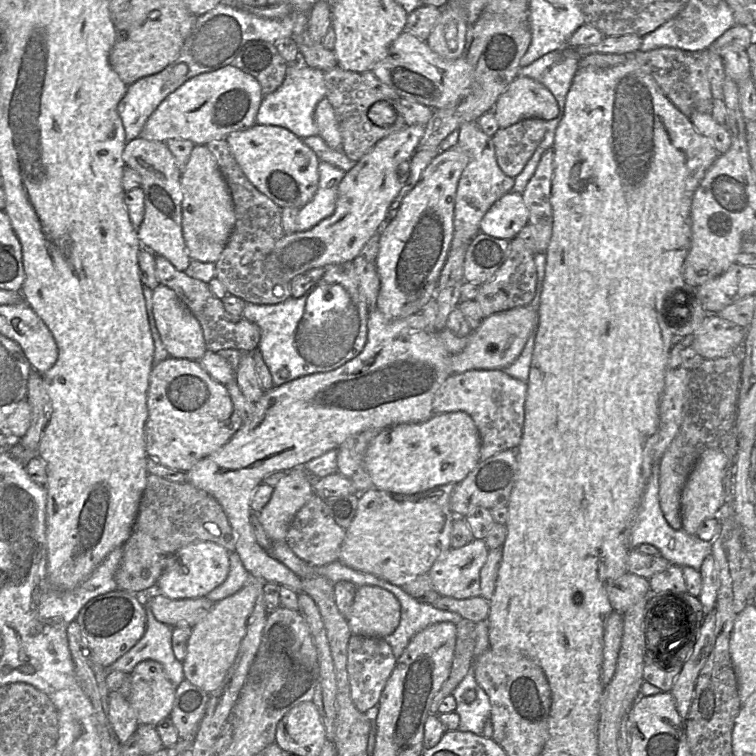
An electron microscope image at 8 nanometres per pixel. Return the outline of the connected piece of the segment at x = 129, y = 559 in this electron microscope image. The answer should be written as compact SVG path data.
M148 473L132 533L121 547L122 557L114 575L117 590L132 594L155 591L164 570L174 562L175 554L182 547L194 542L212 542L225 548L229 553L235 551L235 533L222 506L209 493L188 482L170 482Z

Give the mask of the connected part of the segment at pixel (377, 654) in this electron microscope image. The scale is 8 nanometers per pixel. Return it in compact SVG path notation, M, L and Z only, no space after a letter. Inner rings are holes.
M351 635L347 646L347 672L352 701L361 713L366 713L378 704L396 662L391 646L383 637Z

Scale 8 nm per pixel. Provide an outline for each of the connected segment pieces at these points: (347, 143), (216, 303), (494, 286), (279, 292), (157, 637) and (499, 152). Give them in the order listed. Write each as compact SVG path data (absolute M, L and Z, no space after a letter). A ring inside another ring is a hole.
M337 66L324 73L324 82L326 97L334 109L341 133L341 150L350 160L358 162L377 142L407 126L401 111L396 112L395 122L388 127L379 127L368 118L370 106L383 98L365 83L362 74Z
M155 255L155 275L160 285L173 290L179 300L199 322L206 351L218 353L221 350L234 349L242 353L253 353L260 340L259 327L243 316L234 317L228 314L222 300L216 298L208 283L189 277L185 272L177 271L163 256Z
M516 236L509 242L508 254L504 263L489 281L480 285L474 300L480 305L484 317L487 317L493 313L529 305L535 296L536 284L535 253Z
M225 139L206 144L228 185L235 211L235 226L215 263L217 278L227 294L255 305L276 305L291 298L290 283L269 278L264 271L264 261L276 242L284 235L281 209L270 198L258 191L245 176L233 157Z
M146 609L146 631L142 638L111 666L105 668L105 677L111 672L131 674L136 665L145 660L160 663L174 688L185 679L183 663L175 657L172 649L172 628L156 620L152 611Z
M529 118L496 131L492 141L497 164L504 174L515 178L523 171L546 133L546 122Z

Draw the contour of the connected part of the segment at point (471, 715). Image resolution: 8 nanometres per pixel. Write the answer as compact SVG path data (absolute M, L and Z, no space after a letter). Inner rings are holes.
M473 665L463 680L453 690L452 695L456 700L455 712L460 717L458 729L482 735L485 723L490 718L491 705L488 695L476 682ZM470 689L475 690L476 699L467 704L463 699L463 695L465 691Z

